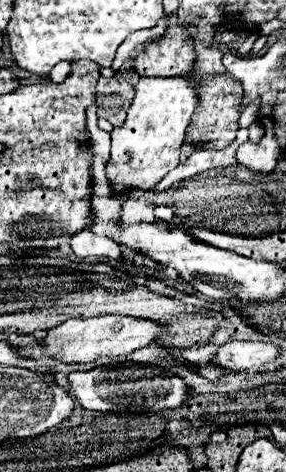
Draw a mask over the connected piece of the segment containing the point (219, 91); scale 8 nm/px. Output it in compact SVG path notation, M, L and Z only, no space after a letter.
M219 76L219 80L209 80L207 84L201 86L199 90L199 108L193 114L193 120L187 128L187 138L189 142L199 142L207 140L213 148L225 148L235 136L237 136L237 120L239 120L239 96L243 96L243 88L231 80L231 76Z

